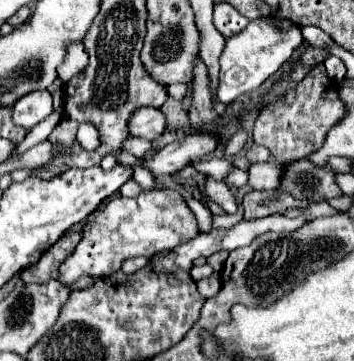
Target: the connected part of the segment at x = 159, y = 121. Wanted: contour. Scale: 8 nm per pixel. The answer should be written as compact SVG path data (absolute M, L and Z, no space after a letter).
M143 106L133 112L133 118L129 118L129 134L139 136L145 140L153 140L165 130L165 116L157 108Z

